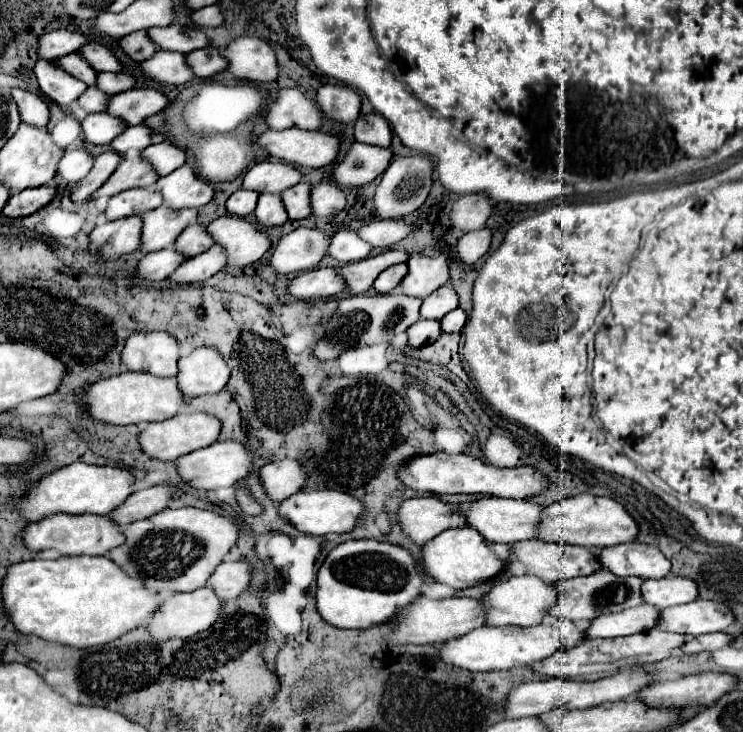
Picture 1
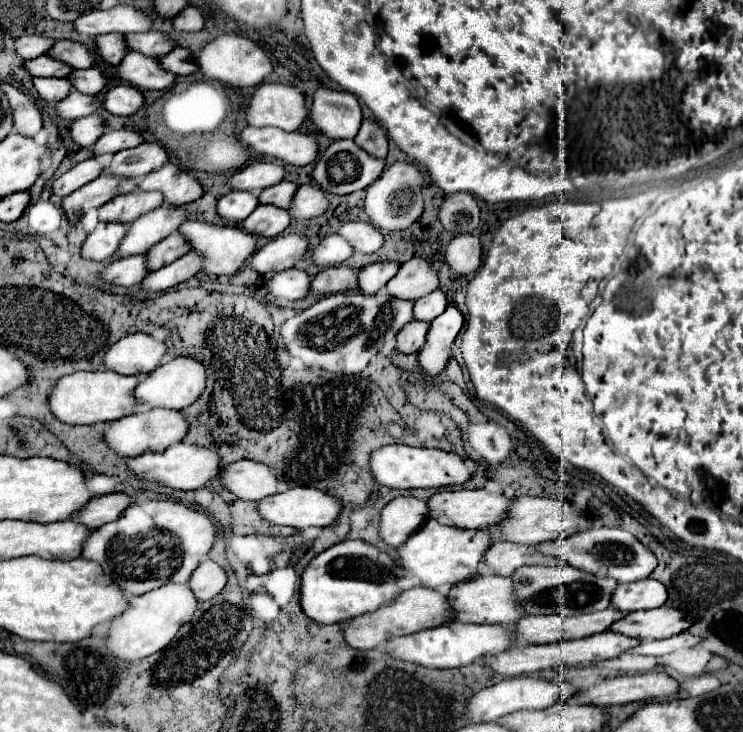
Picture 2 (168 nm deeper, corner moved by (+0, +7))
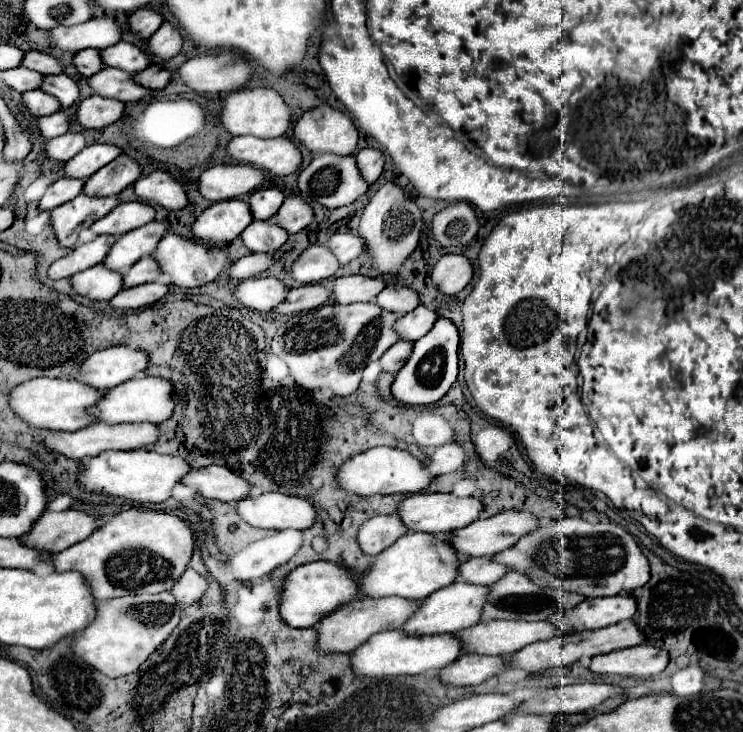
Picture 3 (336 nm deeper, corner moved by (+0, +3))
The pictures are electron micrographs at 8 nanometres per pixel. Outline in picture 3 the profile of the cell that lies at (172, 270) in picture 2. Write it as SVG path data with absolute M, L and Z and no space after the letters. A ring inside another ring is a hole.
M149 282L143 286L127 288L127 290L121 290L117 296L113 296L109 300L109 306L115 310L139 310L139 308L159 302L167 294L167 290L169 286L159 284L159 282Z

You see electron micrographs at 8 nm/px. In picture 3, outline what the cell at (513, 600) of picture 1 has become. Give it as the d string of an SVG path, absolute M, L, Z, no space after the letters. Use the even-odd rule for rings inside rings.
M453 582L431 596L427 596L419 608L415 610L415 616L403 624L403 632L417 634L417 636L433 636L433 634L453 634L463 628L469 628L481 620L481 608L485 604L487 586L475 586L467 582Z

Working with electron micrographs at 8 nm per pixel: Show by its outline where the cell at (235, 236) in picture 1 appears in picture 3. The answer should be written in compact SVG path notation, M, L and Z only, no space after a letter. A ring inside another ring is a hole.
M167 232L163 236L163 240L157 244L157 248L151 256L159 262L161 274L169 284L185 286L185 288L195 288L195 286L203 286L207 282L213 282L231 264L231 260L227 258L227 254L221 248L201 244L201 242L195 242L195 240L187 240L183 236L173 234L173 232Z

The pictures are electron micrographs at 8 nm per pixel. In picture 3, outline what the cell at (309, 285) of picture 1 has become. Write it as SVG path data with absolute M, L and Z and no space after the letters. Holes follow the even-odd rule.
M247 278L241 280L235 290L233 290L235 300L249 308L249 310L259 310L259 312L269 312L273 310L277 304L283 302L283 298L287 296L287 288L275 280L275 278Z

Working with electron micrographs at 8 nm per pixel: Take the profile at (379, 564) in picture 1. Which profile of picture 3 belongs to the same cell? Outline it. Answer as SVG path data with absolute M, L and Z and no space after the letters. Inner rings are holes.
M311 562L311 564L297 566L283 580L283 592L279 600L281 620L295 628L313 626L341 604L347 604L359 596L359 586L355 582L357 574L359 572L351 572L335 562Z

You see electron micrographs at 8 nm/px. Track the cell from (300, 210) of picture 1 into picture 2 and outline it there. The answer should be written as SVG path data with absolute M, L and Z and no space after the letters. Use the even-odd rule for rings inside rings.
M285 180L285 182L277 184L277 186L265 188L259 194L259 202L261 204L275 204L275 206L287 210L291 206L291 196L295 196L295 192L297 192L297 184Z

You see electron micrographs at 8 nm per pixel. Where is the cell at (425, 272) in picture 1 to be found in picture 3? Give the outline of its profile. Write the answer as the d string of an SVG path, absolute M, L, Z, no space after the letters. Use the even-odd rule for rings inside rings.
M387 284L375 298L375 304L387 312L395 312L399 316L411 312L419 304L417 292L403 284Z

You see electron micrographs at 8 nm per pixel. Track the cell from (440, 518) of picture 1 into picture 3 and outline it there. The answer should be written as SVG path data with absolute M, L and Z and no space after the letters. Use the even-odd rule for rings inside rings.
M375 516L359 528L357 544L365 554L377 556L379 552L383 552L383 548L391 546L391 542L399 540L399 536L403 536L405 532L407 528L399 516Z

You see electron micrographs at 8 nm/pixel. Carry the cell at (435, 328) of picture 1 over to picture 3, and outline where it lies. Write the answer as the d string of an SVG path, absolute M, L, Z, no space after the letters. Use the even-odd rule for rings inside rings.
M399 340L397 344L393 344L393 346L383 354L383 358L379 360L383 372L391 372L391 374L399 372L401 366L405 364L405 360L407 360L409 354L411 354L411 348L413 348L413 344L411 344L411 342L405 342L405 340Z

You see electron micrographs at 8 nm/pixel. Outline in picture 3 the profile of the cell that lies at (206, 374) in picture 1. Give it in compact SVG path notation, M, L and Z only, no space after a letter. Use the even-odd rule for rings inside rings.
M139 376L105 392L105 396L95 406L89 408L89 414L97 422L105 422L105 424L123 424L123 422L125 424L139 424L139 422L161 424L171 416L175 408L175 398L169 398L171 392L173 392L171 382L153 378L153 376Z

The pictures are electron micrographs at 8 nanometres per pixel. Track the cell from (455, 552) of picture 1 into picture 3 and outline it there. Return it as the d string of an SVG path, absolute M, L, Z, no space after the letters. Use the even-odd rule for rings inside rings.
M407 532L377 556L375 564L357 578L357 584L359 592L371 598L401 596L409 600L423 600L425 596L435 592L435 588L445 588L447 584L453 584L453 580L457 578L457 566L459 554L455 554L441 536Z

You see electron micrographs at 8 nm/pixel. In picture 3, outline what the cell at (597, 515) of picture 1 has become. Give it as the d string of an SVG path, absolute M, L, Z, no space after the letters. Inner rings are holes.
M507 510L507 512L499 512L491 518L479 518L465 528L459 528L455 532L445 534L445 542L449 542L463 556L495 556L497 552L511 548L515 544L515 540L519 540L523 534L535 530L539 524L541 522L529 512Z

